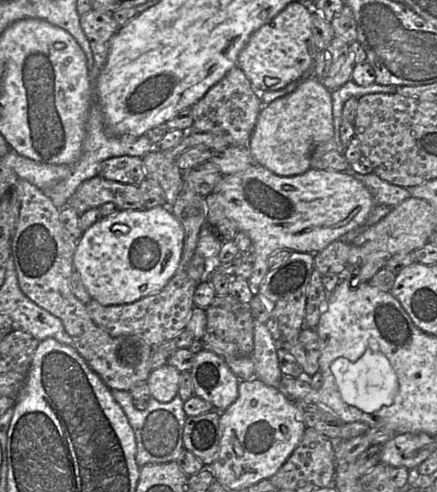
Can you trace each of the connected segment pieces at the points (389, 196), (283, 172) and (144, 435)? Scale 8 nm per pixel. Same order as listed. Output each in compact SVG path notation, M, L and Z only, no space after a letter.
M350 169L348 170L348 173L366 186L376 204L395 207L411 197L407 188L391 184L380 178L374 172L362 175L355 173Z
M312 76L292 93L262 106L248 142L248 149L256 164L278 176L296 176L311 168L310 159L314 149L333 139L333 136L331 92Z
M111 390L111 392L134 430L137 446L136 462L138 466L142 467L146 464L161 464L176 461L184 449L183 429L187 418L183 410L184 401L178 395L168 403L161 403L151 397L147 408L141 411L134 407L130 392L122 390Z

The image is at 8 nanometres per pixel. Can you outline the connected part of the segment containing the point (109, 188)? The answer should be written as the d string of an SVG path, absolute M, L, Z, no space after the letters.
M94 176L83 181L68 199L67 206L78 214L112 202L119 210L143 210L143 197L138 186Z

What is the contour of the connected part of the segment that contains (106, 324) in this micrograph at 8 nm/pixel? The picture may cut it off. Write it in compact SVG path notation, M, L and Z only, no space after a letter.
M187 272L175 273L160 291L133 303L103 306L91 299L85 305L94 323L110 336L135 335L150 346L157 346L172 340L186 328L189 316L195 306L193 296L198 284L188 276Z

